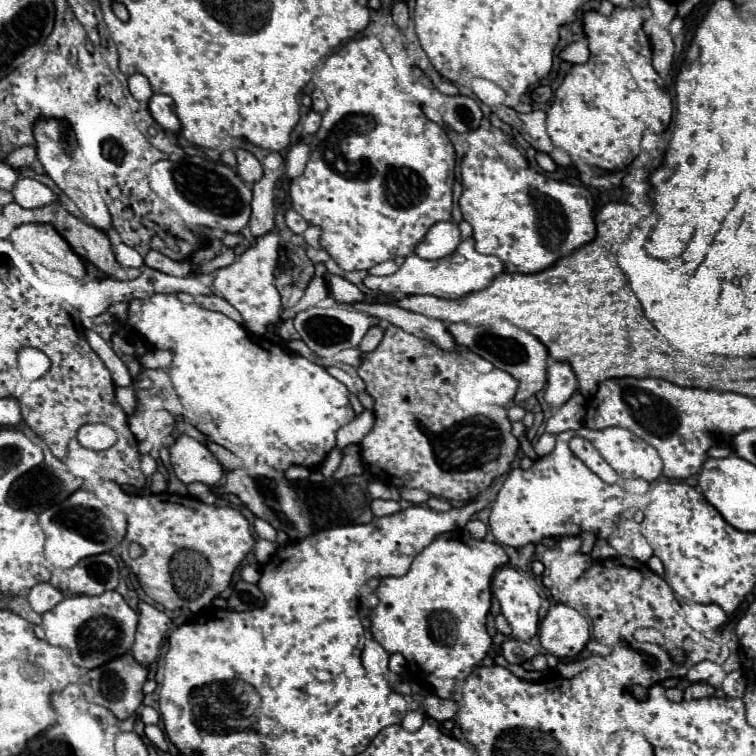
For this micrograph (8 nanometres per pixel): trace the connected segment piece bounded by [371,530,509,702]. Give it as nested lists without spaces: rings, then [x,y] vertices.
[[[451,530],[451,532],[439,534],[439,536],[413,560],[413,564],[411,564],[411,568],[409,568],[409,572],[407,572],[405,576],[401,576],[401,578],[383,578],[383,580],[381,580],[381,584],[379,584],[379,588],[377,588],[379,604],[377,604],[377,608],[371,612],[371,634],[373,634],[373,638],[375,638],[389,654],[401,652],[409,662],[413,660],[413,662],[421,668],[421,672],[425,674],[429,686],[433,688],[433,692],[435,692],[439,698],[449,698],[449,700],[461,702],[465,678],[471,674],[473,666],[475,666],[477,662],[481,662],[491,649],[491,636],[487,630],[485,630],[485,620],[487,620],[487,614],[489,614],[489,610],[491,610],[491,580],[493,580],[493,574],[495,574],[501,566],[505,566],[507,562],[509,562],[509,558],[507,558],[505,550],[503,550],[499,544],[495,544],[495,542],[477,540],[477,538],[469,536],[465,530]]]

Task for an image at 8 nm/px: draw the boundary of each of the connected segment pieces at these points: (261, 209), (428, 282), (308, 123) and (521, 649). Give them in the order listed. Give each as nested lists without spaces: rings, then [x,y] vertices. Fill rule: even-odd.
[[[265,170],[265,176],[253,184],[253,214],[249,222],[249,230],[253,238],[265,236],[275,230],[275,188],[281,170]]]
[[[473,238],[461,240],[457,250],[451,256],[441,258],[441,260],[421,260],[415,254],[409,254],[395,274],[391,274],[391,276],[367,276],[363,280],[363,284],[369,290],[383,292],[383,294],[401,294],[401,296],[433,294],[433,296],[441,296],[441,298],[459,298],[467,292],[481,290],[481,288],[489,286],[489,282],[497,274],[501,274],[501,270],[503,270],[503,264],[499,258],[479,254],[473,244],[475,244]]]
[[[309,112],[307,114],[307,118],[305,118],[305,122],[303,122],[303,128],[305,128],[305,132],[307,134],[315,134],[317,130],[319,130],[319,126],[321,126],[321,112]]]
[[[509,638],[503,644],[503,656],[507,662],[511,664],[523,664],[527,660],[531,660],[533,656],[537,656],[539,650],[531,644],[531,642],[523,642],[523,640],[513,640]]]

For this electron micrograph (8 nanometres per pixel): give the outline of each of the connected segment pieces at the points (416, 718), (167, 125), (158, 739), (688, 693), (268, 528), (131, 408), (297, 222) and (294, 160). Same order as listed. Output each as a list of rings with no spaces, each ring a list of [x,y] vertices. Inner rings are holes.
[[[419,710],[407,712],[405,718],[403,718],[403,728],[409,730],[409,732],[415,732],[417,728],[421,728],[421,712]]]
[[[153,94],[149,100],[149,112],[151,116],[157,120],[157,124],[161,124],[161,128],[165,130],[179,130],[179,120],[175,116],[173,110],[173,98],[165,96],[165,94]]]
[[[147,726],[147,728],[145,728],[145,736],[147,736],[157,748],[167,750],[167,738],[165,738],[165,734],[163,734],[163,730],[161,730],[159,726]]]
[[[693,682],[691,686],[685,688],[685,698],[687,700],[707,698],[707,696],[713,696],[713,694],[715,694],[715,688],[711,684],[705,684],[705,682]]]
[[[255,518],[253,530],[255,530],[255,534],[257,534],[259,538],[265,538],[265,540],[275,540],[275,534],[277,534],[275,528],[273,528],[269,522],[261,520],[261,518]]]
[[[117,388],[115,396],[117,396],[117,402],[121,404],[121,408],[127,414],[135,412],[135,392],[133,392],[133,388]]]
[[[289,208],[287,212],[285,212],[285,224],[287,224],[287,228],[291,230],[291,232],[295,232],[295,234],[303,234],[305,230],[307,230],[307,222],[305,222],[305,218],[301,216],[301,214],[297,214],[293,208]]]
[[[297,142],[287,152],[287,176],[295,178],[305,170],[305,164],[309,160],[309,146],[305,142]]]

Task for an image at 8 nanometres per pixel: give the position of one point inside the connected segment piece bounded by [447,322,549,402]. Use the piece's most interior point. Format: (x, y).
(518, 352)

